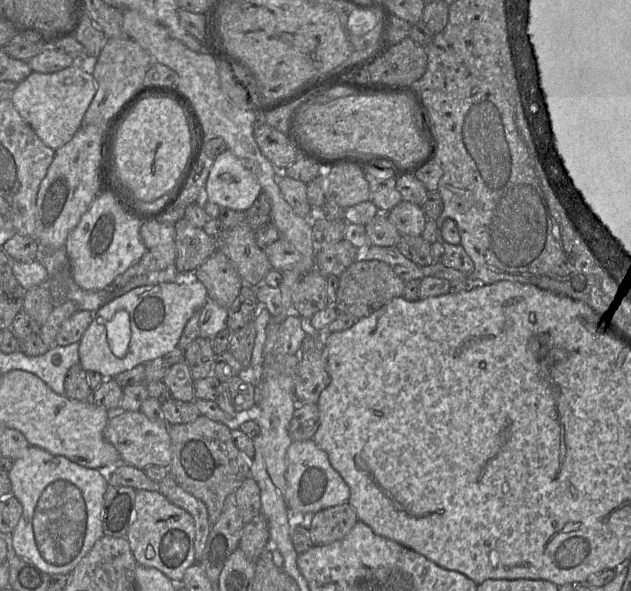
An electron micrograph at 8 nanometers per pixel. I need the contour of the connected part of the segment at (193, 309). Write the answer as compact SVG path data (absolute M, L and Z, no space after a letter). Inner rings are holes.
M199 280L164 282L137 287L104 304L79 341L79 363L85 371L94 371L103 378L115 378L137 365L163 357L178 346L183 329L192 315L201 310L208 299L208 293Z

